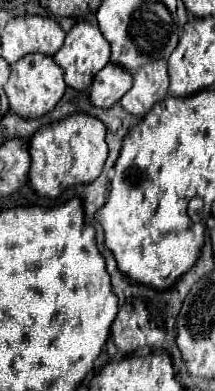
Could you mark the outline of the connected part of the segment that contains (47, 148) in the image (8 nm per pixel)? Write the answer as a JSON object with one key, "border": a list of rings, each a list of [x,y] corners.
{"border":[[[73,114],[65,120],[53,122],[37,130],[37,134],[29,140],[31,188],[43,198],[57,198],[69,186],[93,182],[101,174],[103,164],[107,160],[105,134],[105,124],[89,114]]]}

